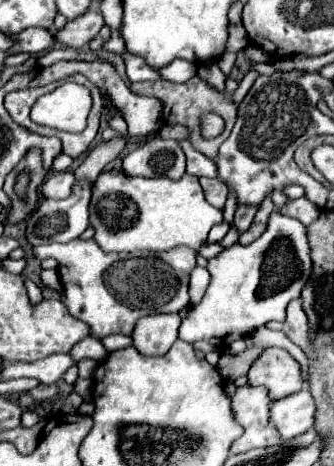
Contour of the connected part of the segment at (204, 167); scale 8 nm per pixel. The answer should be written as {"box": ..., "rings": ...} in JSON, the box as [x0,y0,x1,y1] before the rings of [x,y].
{"box":[179,140,217,178],"rings":[[[181,140],[179,144],[181,144],[181,148],[187,156],[187,174],[197,176],[197,178],[201,178],[201,176],[207,176],[207,178],[217,177],[217,165],[211,158],[207,158],[205,154],[199,154],[191,146],[191,142],[187,142],[187,140]]]}

